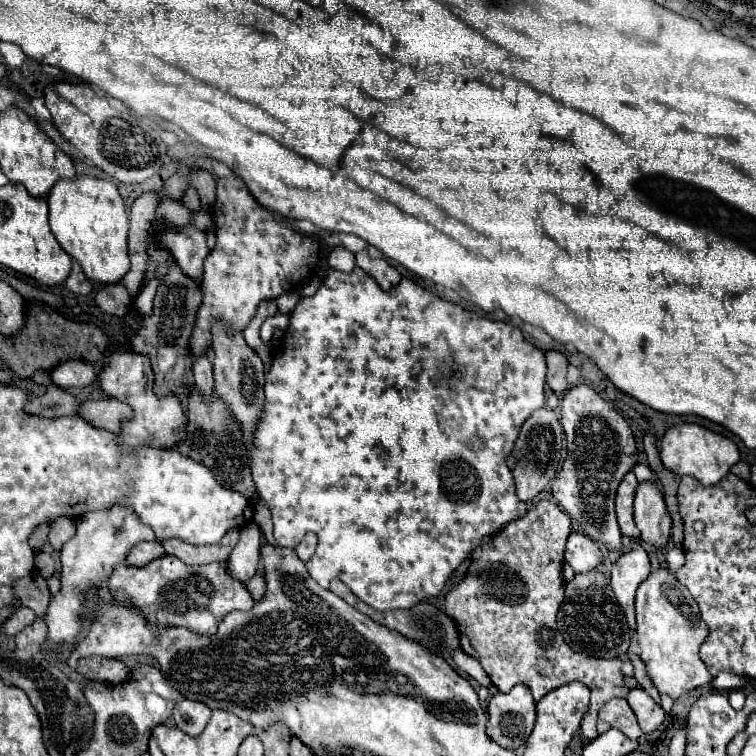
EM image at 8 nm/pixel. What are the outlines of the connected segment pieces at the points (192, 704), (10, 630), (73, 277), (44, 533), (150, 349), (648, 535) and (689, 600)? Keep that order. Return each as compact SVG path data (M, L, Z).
M182 699L180 703L174 705L176 727L190 737L198 737L204 731L204 727L210 721L210 715L212 715L210 707L200 703L200 701Z
M18 607L18 611L4 623L4 627L2 627L2 631L6 633L6 635L10 635L10 637L14 637L14 635L18 635L24 627L28 627L28 625L32 625L34 623L34 619L36 619L36 615L34 615L34 611L30 611L30 609L26 609L26 607Z
M76 261L72 263L72 273L70 273L68 279L66 279L66 287L68 287L72 293L76 293L76 295L86 295L86 293L92 291L92 283L84 277L82 267L80 267Z
M38 525L38 527L34 529L34 533L30 535L30 539L28 539L28 543L30 543L32 549L42 547L46 541L48 541L48 527L42 527L42 525Z
M170 267L166 275L160 277L158 293L154 297L154 307L148 317L144 317L140 331L136 333L132 347L138 353L144 353L152 361L152 369L156 375L154 393L166 395L176 393L178 397L186 399L188 393L184 393L184 387L194 387L194 375L192 375L192 353L190 353L190 339L194 331L194 319L196 311L202 303L200 287L194 279L186 277L178 267Z
M640 483L634 499L634 523L642 533L642 541L654 545L654 547L666 547L668 539L672 535L672 519L668 515L668 509L664 505L664 497L660 489L652 483Z
M658 569L640 583L636 591L636 641L646 673L660 695L670 695L676 701L684 691L702 687L714 679L698 655L706 637L708 627L700 617L694 597L668 569Z

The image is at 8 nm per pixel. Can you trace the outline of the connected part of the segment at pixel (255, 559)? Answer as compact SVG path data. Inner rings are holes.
M250 523L240 531L240 541L228 559L228 569L242 583L246 583L260 567L260 541L262 533L256 523Z

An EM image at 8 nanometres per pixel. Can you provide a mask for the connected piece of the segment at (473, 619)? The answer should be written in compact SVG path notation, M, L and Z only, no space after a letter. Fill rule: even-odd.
M540 499L532 505L524 519L512 521L502 533L492 539L486 539L470 557L470 567L466 577L452 587L452 591L444 599L446 613L456 621L460 633L460 647L474 659L478 659L484 671L492 677L492 683L498 689L510 689L510 685L524 683L530 687L534 701L538 703L548 691L562 687L572 681L580 681L590 689L590 707L580 723L578 735L584 743L590 743L598 737L596 731L596 715L598 709L614 697L626 697L628 687L624 685L624 677L620 673L620 659L596 659L584 653L574 653L562 639L556 629L556 613L564 597L564 579L562 579L562 563L564 563L564 545L566 537L572 531L572 519L548 499Z

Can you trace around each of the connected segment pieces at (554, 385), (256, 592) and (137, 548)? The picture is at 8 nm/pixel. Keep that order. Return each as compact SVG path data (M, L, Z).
M546 351L546 365L548 365L548 373L546 373L548 387L554 393L564 393L568 389L568 383L566 383L568 359L566 359L566 355L560 351Z
M256 573L256 575L246 583L246 587L248 587L250 595L252 595L256 601L262 599L264 593L266 593L266 581L264 581L264 575L262 575L262 573Z
M142 541L140 545L135 545L128 555L126 555L126 561L128 563L141 564L143 561L143 566L147 565L154 559L158 559L165 555L164 548L158 541Z

